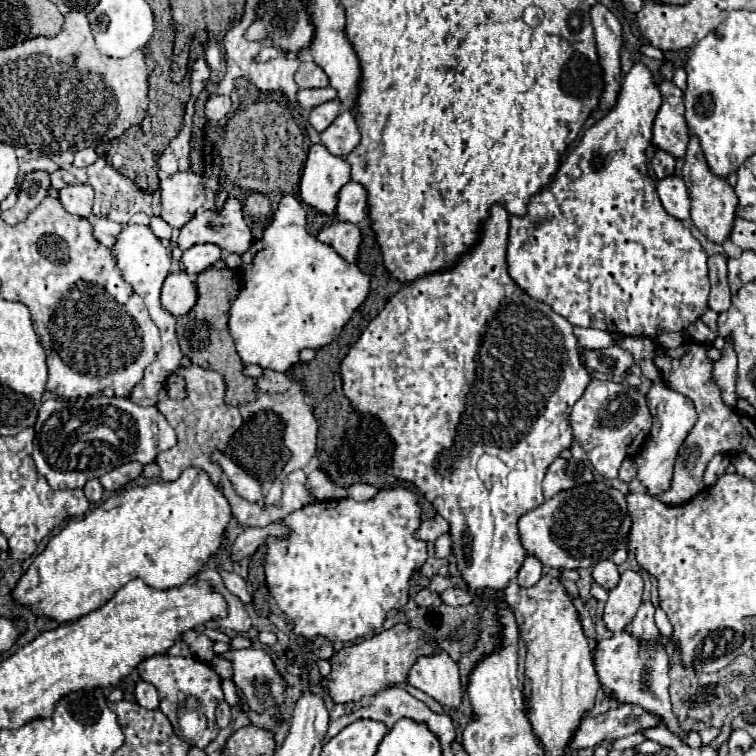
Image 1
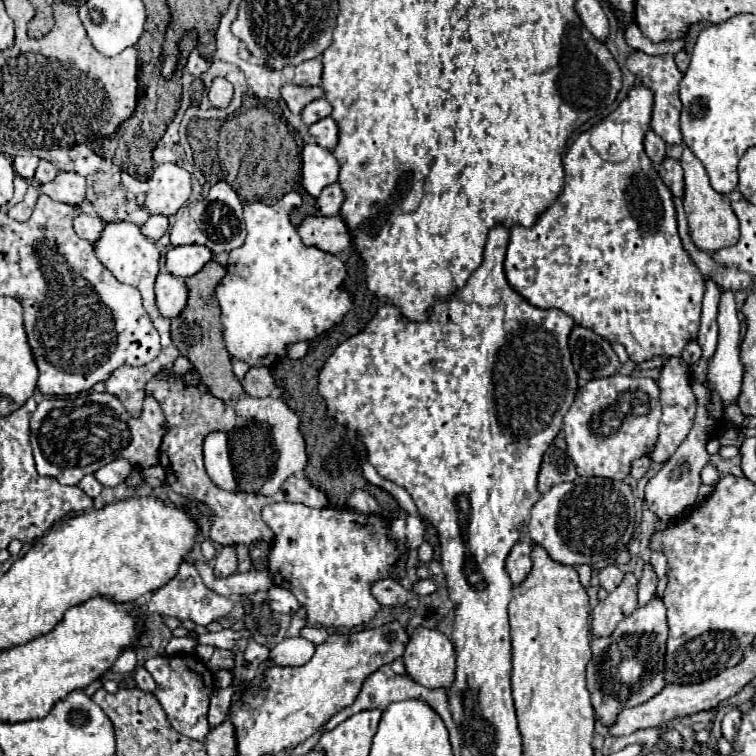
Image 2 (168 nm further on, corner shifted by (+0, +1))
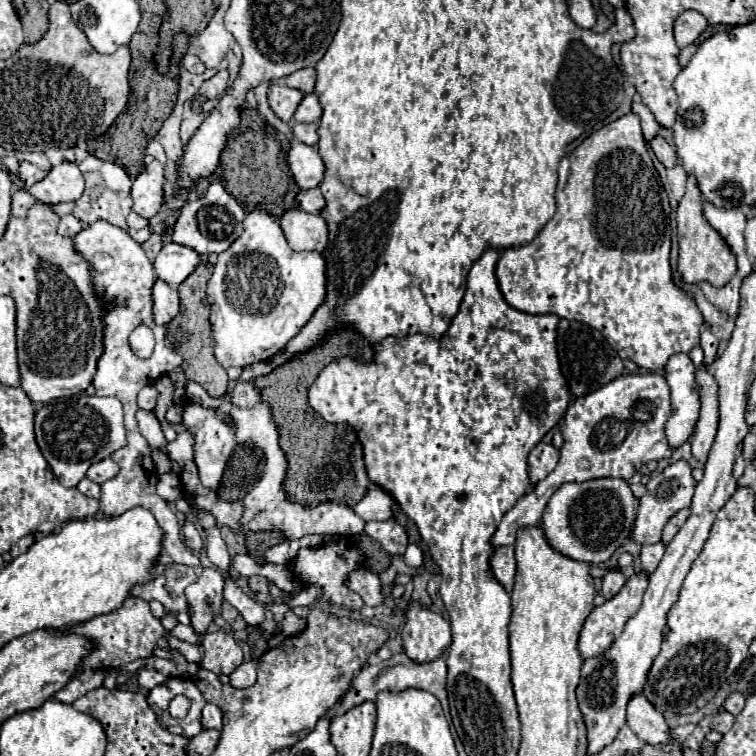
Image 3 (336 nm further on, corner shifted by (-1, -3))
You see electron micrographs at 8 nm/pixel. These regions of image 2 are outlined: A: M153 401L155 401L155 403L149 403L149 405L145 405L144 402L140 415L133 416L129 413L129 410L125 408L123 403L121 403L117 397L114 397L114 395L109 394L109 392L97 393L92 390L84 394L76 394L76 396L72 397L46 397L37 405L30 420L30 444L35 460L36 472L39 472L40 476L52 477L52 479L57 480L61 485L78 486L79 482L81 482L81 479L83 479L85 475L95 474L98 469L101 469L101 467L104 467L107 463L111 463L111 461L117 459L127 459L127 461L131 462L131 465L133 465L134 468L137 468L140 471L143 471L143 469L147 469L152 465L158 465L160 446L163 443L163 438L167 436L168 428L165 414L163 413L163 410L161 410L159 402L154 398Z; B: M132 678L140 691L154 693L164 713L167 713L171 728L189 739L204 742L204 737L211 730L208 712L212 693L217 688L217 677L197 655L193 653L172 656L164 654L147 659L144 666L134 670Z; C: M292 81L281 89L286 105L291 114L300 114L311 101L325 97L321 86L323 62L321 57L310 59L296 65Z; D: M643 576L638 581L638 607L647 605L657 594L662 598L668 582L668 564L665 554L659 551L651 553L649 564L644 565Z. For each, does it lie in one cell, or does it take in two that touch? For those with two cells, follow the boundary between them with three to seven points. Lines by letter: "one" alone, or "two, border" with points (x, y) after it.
A: one
B: two, border (144, 665), (144, 668), (152, 676), (156, 685), (154, 692)
C: two, border (292, 81), (294, 84), (319, 86)
D: two, border (649, 564), (656, 577), (656, 593)

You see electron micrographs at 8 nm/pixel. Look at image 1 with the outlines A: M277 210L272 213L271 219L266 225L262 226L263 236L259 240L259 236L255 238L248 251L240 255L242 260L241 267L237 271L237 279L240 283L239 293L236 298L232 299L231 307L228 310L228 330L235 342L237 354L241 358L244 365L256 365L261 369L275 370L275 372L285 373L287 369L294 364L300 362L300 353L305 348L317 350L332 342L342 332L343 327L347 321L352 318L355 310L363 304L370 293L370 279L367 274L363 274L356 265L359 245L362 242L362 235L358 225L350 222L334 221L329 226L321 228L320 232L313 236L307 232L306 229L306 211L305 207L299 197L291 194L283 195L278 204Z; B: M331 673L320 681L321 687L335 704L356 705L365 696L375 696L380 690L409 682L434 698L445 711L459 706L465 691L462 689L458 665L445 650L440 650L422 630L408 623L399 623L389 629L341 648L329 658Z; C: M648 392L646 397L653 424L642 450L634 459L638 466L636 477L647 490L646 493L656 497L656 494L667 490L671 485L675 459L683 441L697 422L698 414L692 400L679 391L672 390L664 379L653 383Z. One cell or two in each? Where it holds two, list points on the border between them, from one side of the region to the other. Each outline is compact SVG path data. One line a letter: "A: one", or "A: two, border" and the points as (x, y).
A: two, border (314, 237), (330, 245), (349, 262), (355, 263)
B: two, border (436, 647), (431, 654), (420, 654), (414, 660), (407, 671), (406, 681)
C: one

